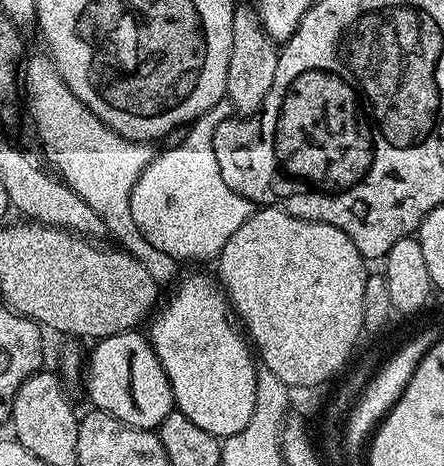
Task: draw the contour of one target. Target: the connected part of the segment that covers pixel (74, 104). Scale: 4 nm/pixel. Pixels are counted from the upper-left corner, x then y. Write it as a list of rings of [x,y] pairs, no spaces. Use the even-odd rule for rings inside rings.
[[[35,56],[32,60],[30,57],[26,61],[21,72],[21,88],[25,93],[26,115],[27,112],[31,115],[35,132],[43,143],[44,158],[52,164],[54,175],[102,216],[106,235],[113,236],[118,247],[137,258],[137,262],[149,270],[149,278],[153,278],[155,284],[170,285],[180,275],[180,261],[157,250],[157,246],[147,241],[145,234],[137,230],[137,222],[133,222],[131,213],[131,191],[145,166],[157,154],[156,145],[142,140],[126,140],[105,126],[105,122],[89,111],[69,86],[65,86],[54,63],[43,56]]]

